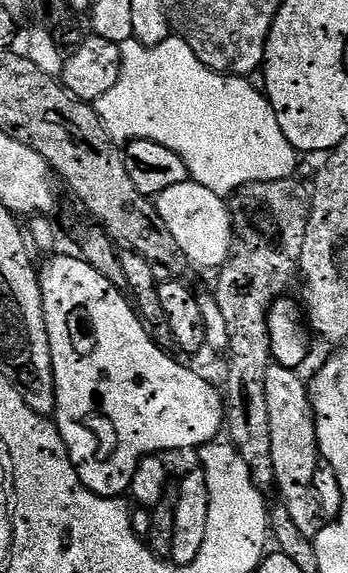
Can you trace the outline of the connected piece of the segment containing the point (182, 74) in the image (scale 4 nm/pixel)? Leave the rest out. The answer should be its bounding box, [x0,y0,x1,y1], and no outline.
[95,37,299,197]

